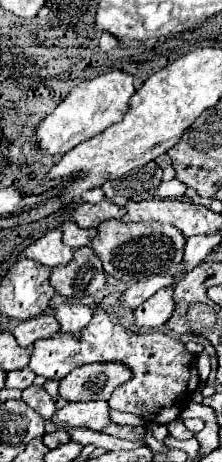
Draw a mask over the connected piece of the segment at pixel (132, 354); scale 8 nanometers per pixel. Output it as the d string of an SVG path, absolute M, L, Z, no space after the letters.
M93 306L93 310L95 316L89 328L85 328L85 332L81 334L79 342L63 332L49 340L37 340L29 368L37 376L43 376L47 380L61 380L69 370L81 364L121 362L133 372L133 378L116 388L109 406L119 412L131 412L155 424L169 424L171 420L175 420L191 402L191 396L199 386L195 356L185 350L185 344L179 338L173 338L161 330L127 332L115 314L107 314L99 306Z

